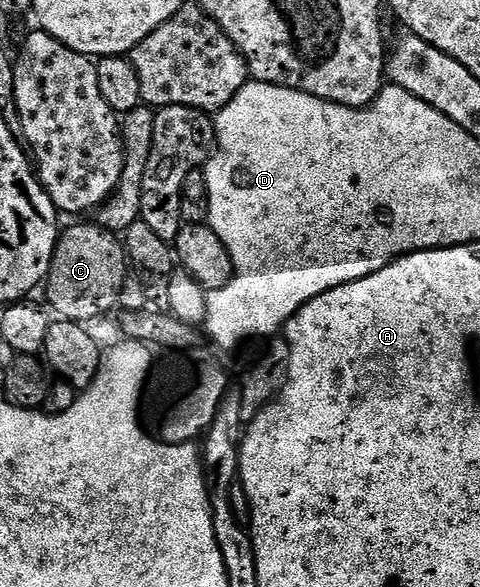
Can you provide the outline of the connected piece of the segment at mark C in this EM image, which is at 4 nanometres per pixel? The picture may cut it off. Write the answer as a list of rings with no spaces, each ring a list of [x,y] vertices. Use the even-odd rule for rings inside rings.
[[[95,222],[65,227],[56,241],[46,289],[51,311],[65,321],[87,322],[104,316],[120,302],[123,280],[130,273],[124,245],[113,233]]]

